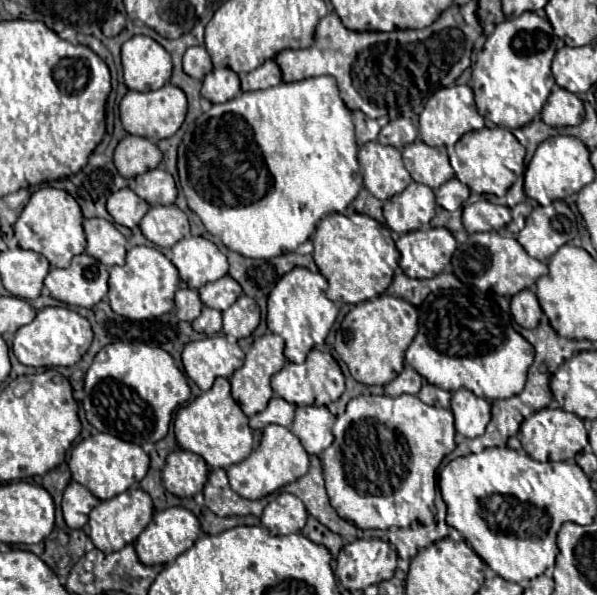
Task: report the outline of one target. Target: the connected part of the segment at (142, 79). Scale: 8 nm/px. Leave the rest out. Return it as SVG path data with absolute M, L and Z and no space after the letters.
M133 36L121 48L123 78L129 90L157 90L171 78L171 56L151 36Z

